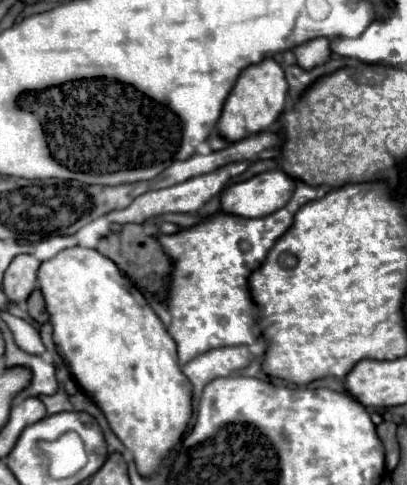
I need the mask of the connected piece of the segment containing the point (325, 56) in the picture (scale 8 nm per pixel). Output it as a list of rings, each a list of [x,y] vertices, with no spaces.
[[[317,37],[315,41],[309,41],[307,45],[299,45],[295,47],[295,57],[297,57],[297,65],[301,69],[313,69],[317,65],[323,65],[329,61],[331,57],[331,47],[329,47],[329,39],[325,37]]]

